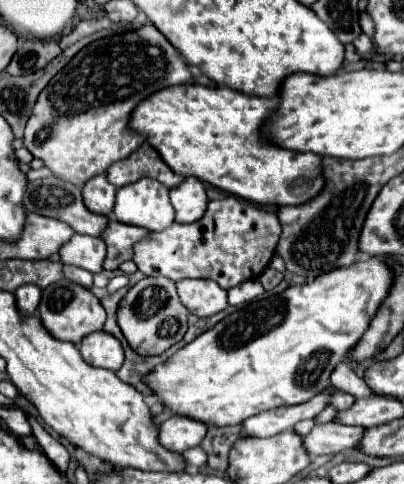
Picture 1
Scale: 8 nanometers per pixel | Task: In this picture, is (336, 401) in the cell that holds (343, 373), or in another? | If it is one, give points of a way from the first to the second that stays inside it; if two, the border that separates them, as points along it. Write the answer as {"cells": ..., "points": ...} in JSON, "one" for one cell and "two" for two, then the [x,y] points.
{"cells":"two","points":[[332,389],[339,389],[340,391],[349,393],[350,395],[352,395],[352,397],[355,397],[355,399]]}

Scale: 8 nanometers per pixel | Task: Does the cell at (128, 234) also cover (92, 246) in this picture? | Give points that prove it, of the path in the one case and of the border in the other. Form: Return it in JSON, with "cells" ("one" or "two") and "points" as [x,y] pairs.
{"cells":"two","points":[[100,237],[100,239],[105,243],[105,259],[102,263],[103,270]]}

